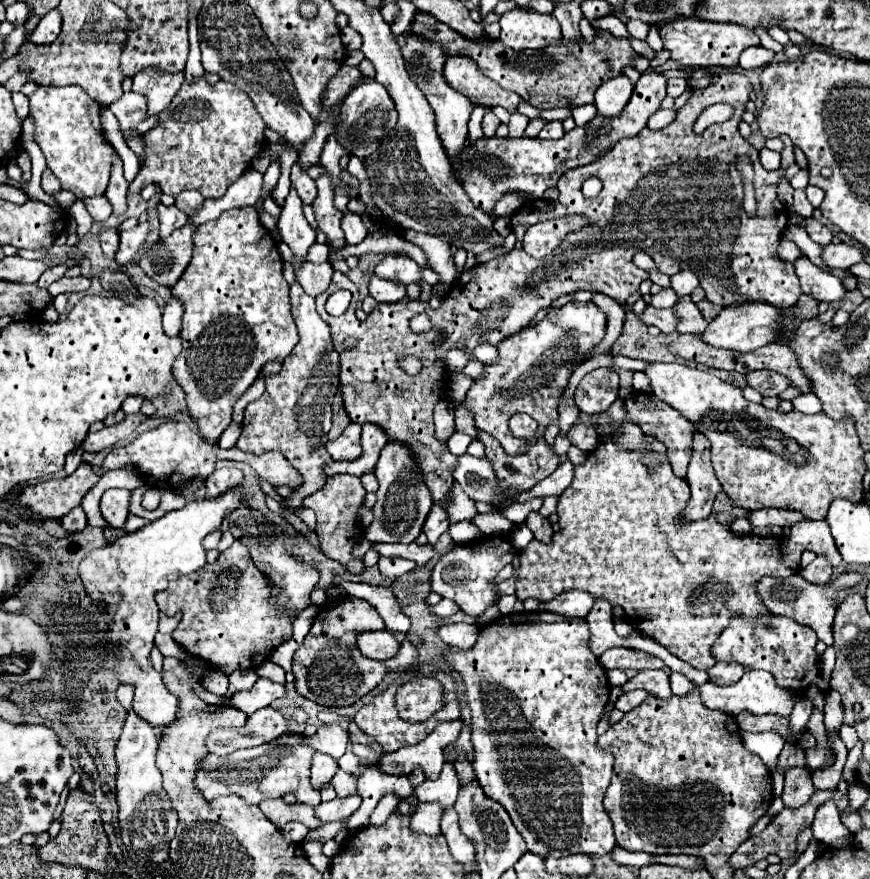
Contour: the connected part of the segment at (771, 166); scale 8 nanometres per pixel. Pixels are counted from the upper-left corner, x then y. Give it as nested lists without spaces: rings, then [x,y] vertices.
[[[762,149],[762,151],[760,151],[760,161],[762,161],[762,167],[764,167],[766,171],[776,171],[776,169],[780,169],[780,153],[776,153],[776,151]]]

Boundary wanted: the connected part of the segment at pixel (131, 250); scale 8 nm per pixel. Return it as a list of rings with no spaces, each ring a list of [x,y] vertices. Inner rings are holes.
[[[138,223],[136,227],[128,229],[128,231],[120,231],[120,249],[116,253],[116,261],[120,265],[130,263],[130,259],[138,253],[138,249],[144,245],[146,237],[150,231],[150,223]]]

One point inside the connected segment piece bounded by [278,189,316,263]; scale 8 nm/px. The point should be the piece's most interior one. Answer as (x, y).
(296, 232)

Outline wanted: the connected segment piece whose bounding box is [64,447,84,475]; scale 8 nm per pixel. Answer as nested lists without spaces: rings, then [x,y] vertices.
[[[78,447],[78,449],[75,449],[72,451],[72,453],[67,455],[64,465],[64,471],[66,471],[66,475],[70,475],[70,473],[73,473],[77,469],[81,463],[83,452],[84,450],[82,447]]]

